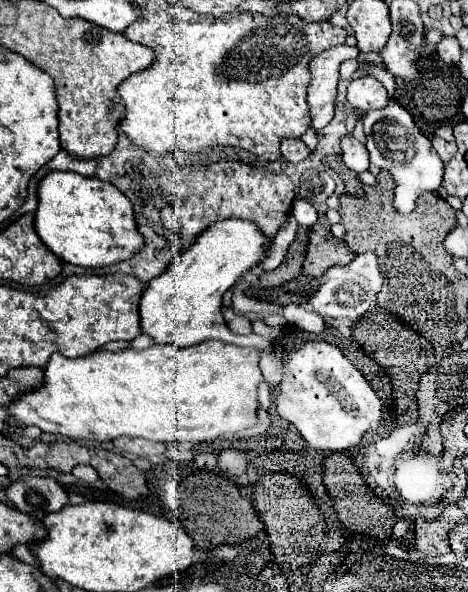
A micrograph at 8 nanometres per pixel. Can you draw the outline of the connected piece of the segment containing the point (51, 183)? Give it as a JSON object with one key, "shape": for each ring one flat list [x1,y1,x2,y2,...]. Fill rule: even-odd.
{"shape":[[57,171,41,179,35,227,43,243,61,259,81,267,105,267,131,259,145,247,131,201,111,183]]}

